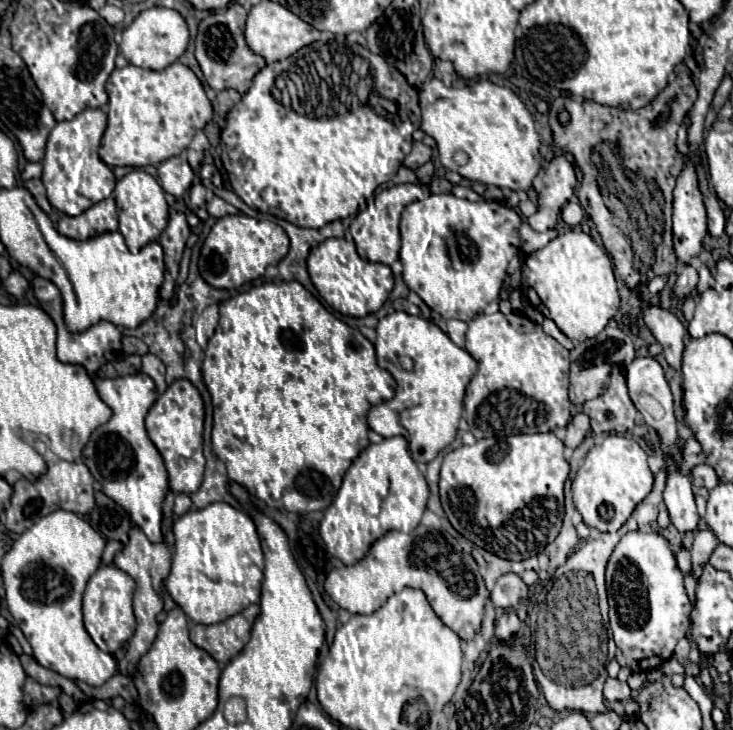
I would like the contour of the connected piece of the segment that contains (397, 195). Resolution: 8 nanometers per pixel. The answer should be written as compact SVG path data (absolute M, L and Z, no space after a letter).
M401 184L384 189L380 195L367 199L366 209L359 211L349 227L358 255L370 262L392 265L398 259L398 251L400 251L400 233L398 233L400 213L408 203L421 201L426 197L427 193L424 194L420 184Z

